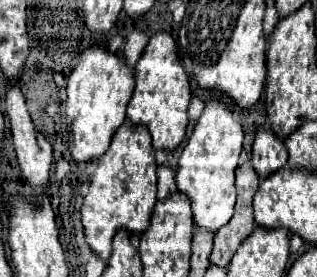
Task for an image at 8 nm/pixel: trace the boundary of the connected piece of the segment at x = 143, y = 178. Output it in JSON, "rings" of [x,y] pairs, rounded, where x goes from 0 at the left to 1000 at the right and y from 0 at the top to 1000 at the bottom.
{"rings":[[[394,437],[356,487],[344,545],[319,567],[281,697],[256,747],[268,863],[281,892],[325,935],[344,935],[350,870],[369,827],[394,819],[413,841],[451,841],[470,812],[476,762],[495,726],[495,581],[489,531],[476,516],[476,480],[451,451],[420,451]]]}

